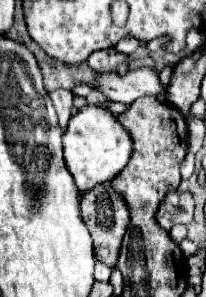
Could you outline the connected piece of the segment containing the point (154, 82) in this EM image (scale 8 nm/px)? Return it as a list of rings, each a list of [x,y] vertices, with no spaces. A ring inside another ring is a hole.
[[[153,68],[129,70],[125,76],[119,76],[117,72],[99,74],[97,84],[99,84],[99,90],[111,102],[133,104],[137,98],[143,98],[143,96],[167,98],[167,88],[161,84],[161,78]]]

